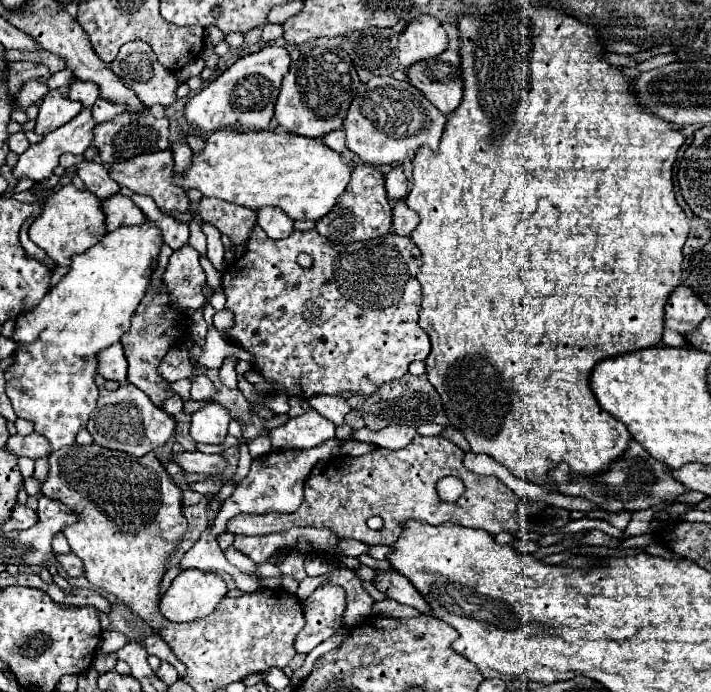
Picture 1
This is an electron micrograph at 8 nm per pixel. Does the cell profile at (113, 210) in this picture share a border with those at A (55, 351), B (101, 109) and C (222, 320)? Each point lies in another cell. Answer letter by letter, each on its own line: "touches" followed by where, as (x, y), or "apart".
A: touches (127, 225)
B: apart
C: apart

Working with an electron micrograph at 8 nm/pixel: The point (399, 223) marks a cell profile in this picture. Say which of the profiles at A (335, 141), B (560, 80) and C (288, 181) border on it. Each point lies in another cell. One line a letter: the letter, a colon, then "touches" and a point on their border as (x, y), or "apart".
A: apart
B: touches (416, 213)
C: apart

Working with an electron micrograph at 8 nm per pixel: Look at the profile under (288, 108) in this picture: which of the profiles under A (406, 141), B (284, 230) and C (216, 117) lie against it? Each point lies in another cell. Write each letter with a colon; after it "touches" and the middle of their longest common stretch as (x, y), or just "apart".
A: touches (349, 105)
B: apart
C: touches (280, 88)

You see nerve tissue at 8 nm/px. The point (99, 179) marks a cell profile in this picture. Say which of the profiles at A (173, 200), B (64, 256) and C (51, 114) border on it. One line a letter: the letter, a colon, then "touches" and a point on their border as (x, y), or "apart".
A: touches (114, 179)
B: touches (94, 195)
C: apart

